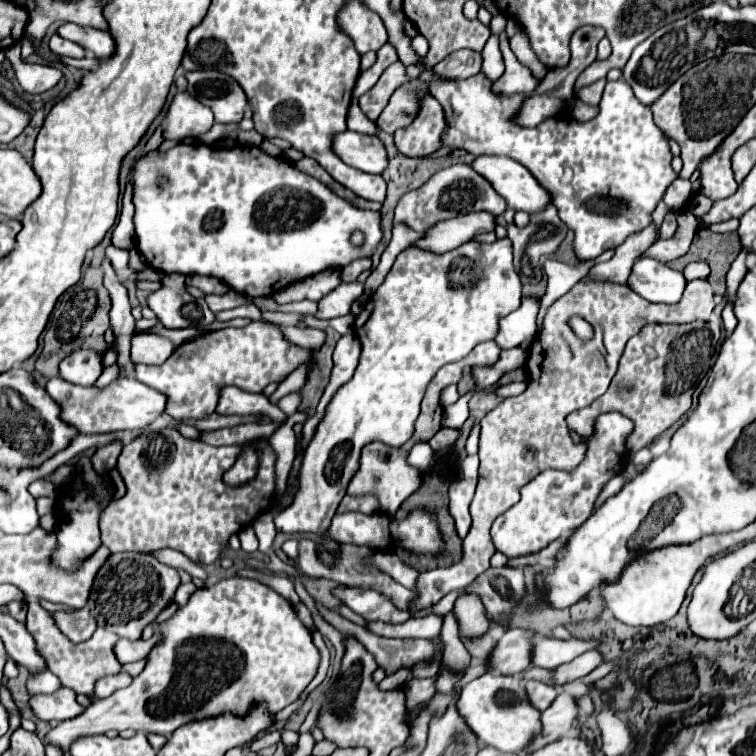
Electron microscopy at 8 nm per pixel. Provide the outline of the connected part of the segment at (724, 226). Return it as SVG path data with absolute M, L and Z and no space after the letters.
M731 218L731 220L725 220L725 222L719 222L719 224L711 224L711 226L705 226L707 230L711 230L711 232L733 232L733 230L737 230L737 224L739 220L737 218Z

